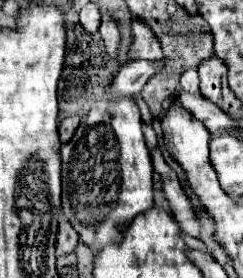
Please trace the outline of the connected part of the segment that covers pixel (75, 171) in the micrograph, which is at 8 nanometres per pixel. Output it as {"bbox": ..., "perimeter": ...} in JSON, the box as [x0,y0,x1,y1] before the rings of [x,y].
{"bbox":[61,83,153,251],"perimeter":[[[111,83],[103,87],[103,93],[97,97],[95,105],[87,111],[87,121],[81,121],[75,135],[69,143],[61,147],[61,181],[63,181],[63,213],[93,251],[99,251],[111,241],[117,241],[115,223],[127,223],[135,215],[147,211],[153,205],[153,165],[151,153],[145,145],[141,113],[133,97],[115,97],[109,93]]]}

